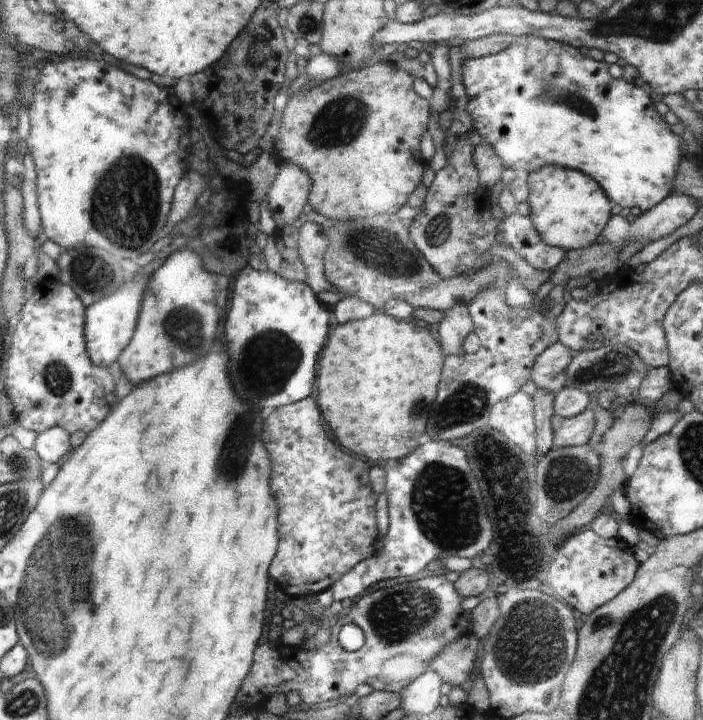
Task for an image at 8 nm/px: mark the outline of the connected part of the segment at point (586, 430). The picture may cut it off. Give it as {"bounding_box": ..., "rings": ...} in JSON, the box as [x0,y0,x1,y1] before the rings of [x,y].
{"bounding_box":[551,405,594,447],"rings":[[[591,405],[574,416],[574,418],[562,418],[556,414],[551,418],[551,426],[554,432],[554,447],[582,446],[592,436],[594,430],[594,407]]]}

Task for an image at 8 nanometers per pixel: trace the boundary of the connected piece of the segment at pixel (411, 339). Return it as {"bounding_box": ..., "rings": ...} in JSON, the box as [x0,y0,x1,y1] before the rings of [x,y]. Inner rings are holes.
{"bounding_box":[315,311,445,462],"rings":[[[375,311],[368,318],[364,320],[354,320],[352,322],[345,322],[344,324],[335,324],[331,329],[331,332],[327,336],[325,345],[320,350],[322,357],[320,358],[320,364],[316,375],[315,384],[318,384],[318,408],[319,412],[322,412],[322,418],[326,418],[325,425],[330,432],[330,435],[334,441],[346,451],[358,454],[362,459],[367,462],[380,462],[380,460],[398,460],[404,458],[420,445],[418,438],[424,434],[424,428],[426,428],[426,422],[428,422],[428,416],[430,416],[430,410],[434,404],[436,398],[436,392],[440,380],[440,370],[442,370],[442,364],[444,364],[445,354],[440,348],[440,343],[434,340],[434,336],[430,334],[428,329],[416,325],[416,321],[413,319],[398,320],[385,312]]]}

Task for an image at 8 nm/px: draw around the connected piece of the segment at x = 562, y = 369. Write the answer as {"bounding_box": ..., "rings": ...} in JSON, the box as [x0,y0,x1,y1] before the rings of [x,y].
{"bounding_box":[527,341,572,396],"rings":[[[556,341],[532,362],[527,380],[530,380],[537,389],[556,396],[566,385],[566,368],[570,364],[572,355],[571,349]]]}

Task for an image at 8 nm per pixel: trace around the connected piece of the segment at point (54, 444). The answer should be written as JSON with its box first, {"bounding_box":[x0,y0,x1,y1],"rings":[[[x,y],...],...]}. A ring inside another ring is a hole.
{"bounding_box":[33,427,70,464],"rings":[[[52,427],[38,434],[33,447],[41,460],[49,464],[61,463],[66,458],[68,448],[70,448],[70,436],[60,427]]]}

